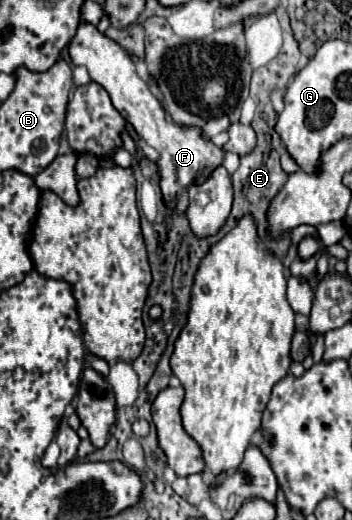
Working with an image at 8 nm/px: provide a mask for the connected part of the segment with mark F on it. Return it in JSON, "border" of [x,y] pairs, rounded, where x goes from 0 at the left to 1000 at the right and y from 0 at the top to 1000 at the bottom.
{"border":[[[230,40],[207,79],[196,79],[196,110],[213,125],[247,129],[259,152],[298,167],[298,175],[310,179],[310,187],[321,194],[321,206],[384,244],[389,260],[418,279],[429,279],[452,290],[446,317],[452,317],[452,333],[457,333],[457,367],[463,367],[463,379],[480,398],[497,398],[514,360],[537,360],[548,352],[548,344],[554,344],[554,352],[577,352],[594,340],[594,333],[616,317],[634,313],[634,287],[622,287],[599,271],[577,267],[571,248],[560,248],[560,244],[520,248],[514,240],[480,233],[457,198],[435,187],[418,160],[389,144],[384,125],[366,113],[361,98],[344,87],[332,87],[321,75],[310,75],[304,67],[281,63],[270,48]]]}

